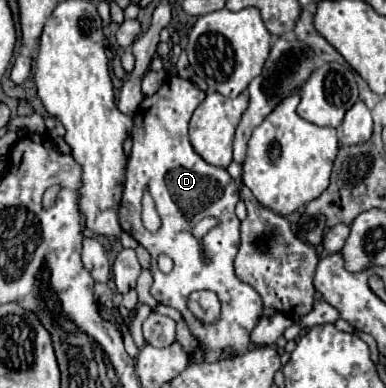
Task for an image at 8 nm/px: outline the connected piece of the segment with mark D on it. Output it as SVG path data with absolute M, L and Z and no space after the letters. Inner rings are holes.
M171 75L161 89L145 97L135 113L133 125L133 149L127 161L125 189L119 207L119 223L125 233L139 241L151 255L151 295L157 303L175 307L193 337L203 351L203 361L215 363L221 359L231 359L247 353L251 345L251 331L263 315L263 301L255 289L241 283L233 271L233 259L239 247L239 219L235 215L235 205L239 201L239 183L227 173L227 169L209 165L195 153L189 143L187 125L191 113L205 99L205 93L197 89L191 81ZM149 185L155 209L161 217L161 227L157 233L149 233L141 223L141 195L143 187ZM205 217L219 217L219 225L213 227L203 241L197 241L191 229ZM201 247L209 255L209 263L201 259ZM167 253L175 267L169 275L157 269L157 255ZM197 289L211 289L221 299L221 317L215 325L201 325L187 309L187 297Z

